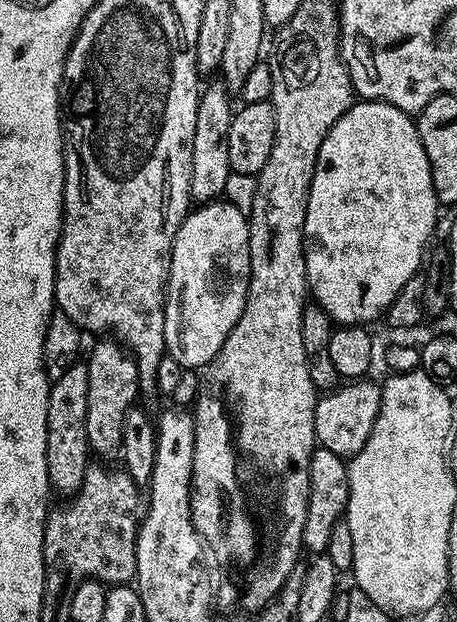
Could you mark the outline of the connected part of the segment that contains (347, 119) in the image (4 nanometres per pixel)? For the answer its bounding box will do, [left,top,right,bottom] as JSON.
[302,101,440,326]

